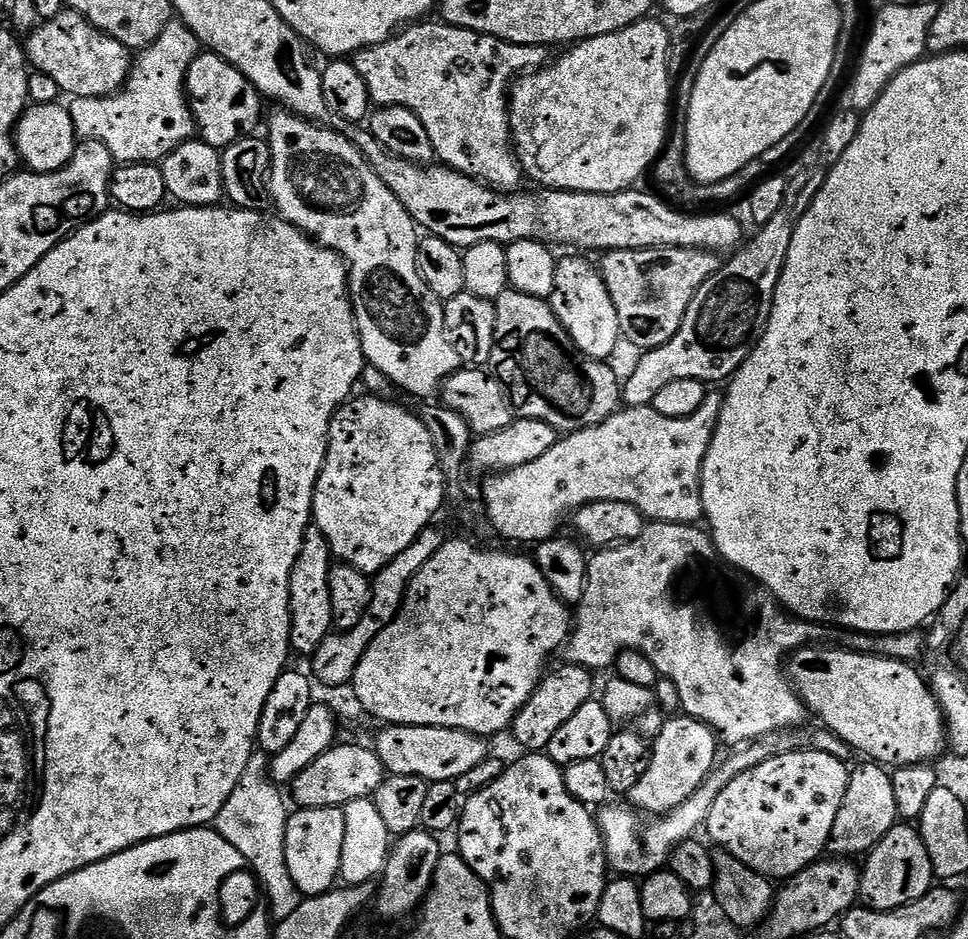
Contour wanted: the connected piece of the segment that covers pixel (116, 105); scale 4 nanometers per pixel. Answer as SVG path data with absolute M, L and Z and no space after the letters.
M170 22L158 34L149 48L132 60L127 85L113 96L76 98L70 111L81 141L97 140L110 150L113 161L120 164L160 162L176 147L197 135L196 119L188 106L184 83L190 70L190 62L199 56L202 45L188 27Z

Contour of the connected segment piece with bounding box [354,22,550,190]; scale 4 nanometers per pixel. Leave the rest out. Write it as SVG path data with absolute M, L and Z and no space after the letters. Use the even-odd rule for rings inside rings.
M413 22L397 31L386 42L375 44L355 53L358 74L368 87L373 105L381 108L405 108L413 112L430 134L436 160L441 165L475 176L485 184L501 190L516 190L526 173L516 159L510 143L508 127L508 101L510 85L525 70L539 70L549 63L543 47L534 44L511 44L493 36L481 36L474 30L455 28L452 24Z

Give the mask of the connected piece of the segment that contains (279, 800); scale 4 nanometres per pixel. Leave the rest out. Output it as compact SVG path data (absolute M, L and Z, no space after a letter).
M253 751L246 770L242 770L242 778L238 778L238 786L234 786L234 794L226 798L226 806L218 810L214 821L215 832L226 838L226 842L244 856L247 866L255 872L267 907L277 921L290 918L290 914L298 910L302 899L286 867L286 826L290 808L285 793L283 796L280 792L283 792L281 785L272 780L269 753Z

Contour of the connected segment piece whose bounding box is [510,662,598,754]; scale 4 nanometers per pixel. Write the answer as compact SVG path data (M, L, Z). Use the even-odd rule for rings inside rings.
M561 663L561 668L553 667L545 675L534 694L518 710L510 729L510 736L513 736L518 743L524 747L523 751L528 754L543 753L550 746L550 738L554 738L554 733L565 724L565 722L578 711L581 706L586 706L594 698L594 693L598 688L598 680L594 677L593 669L583 668L577 664Z

